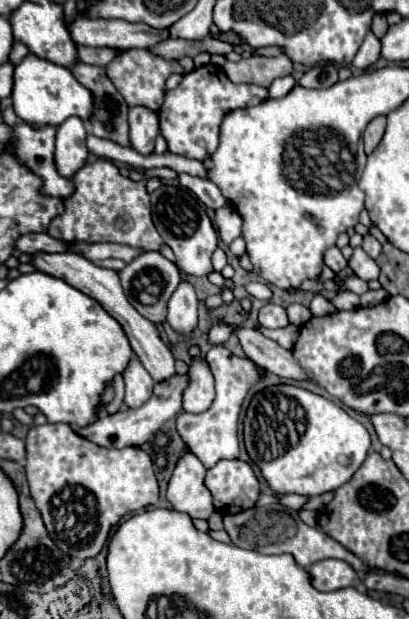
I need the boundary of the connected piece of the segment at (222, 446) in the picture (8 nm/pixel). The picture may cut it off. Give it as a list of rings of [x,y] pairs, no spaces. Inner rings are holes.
[[[215,345],[207,353],[207,363],[209,363],[209,367],[213,371],[213,377],[215,377],[217,397],[215,397],[211,409],[205,411],[205,413],[199,413],[199,415],[183,413],[183,415],[179,415],[177,431],[185,439],[189,449],[201,459],[201,463],[207,469],[211,469],[211,467],[215,467],[215,463],[219,459],[235,459],[239,455],[239,441],[237,441],[239,409],[241,409],[245,393],[249,391],[251,385],[255,385],[259,381],[261,375],[257,373],[257,367],[251,359],[239,359],[239,357],[231,355],[221,345]]]

